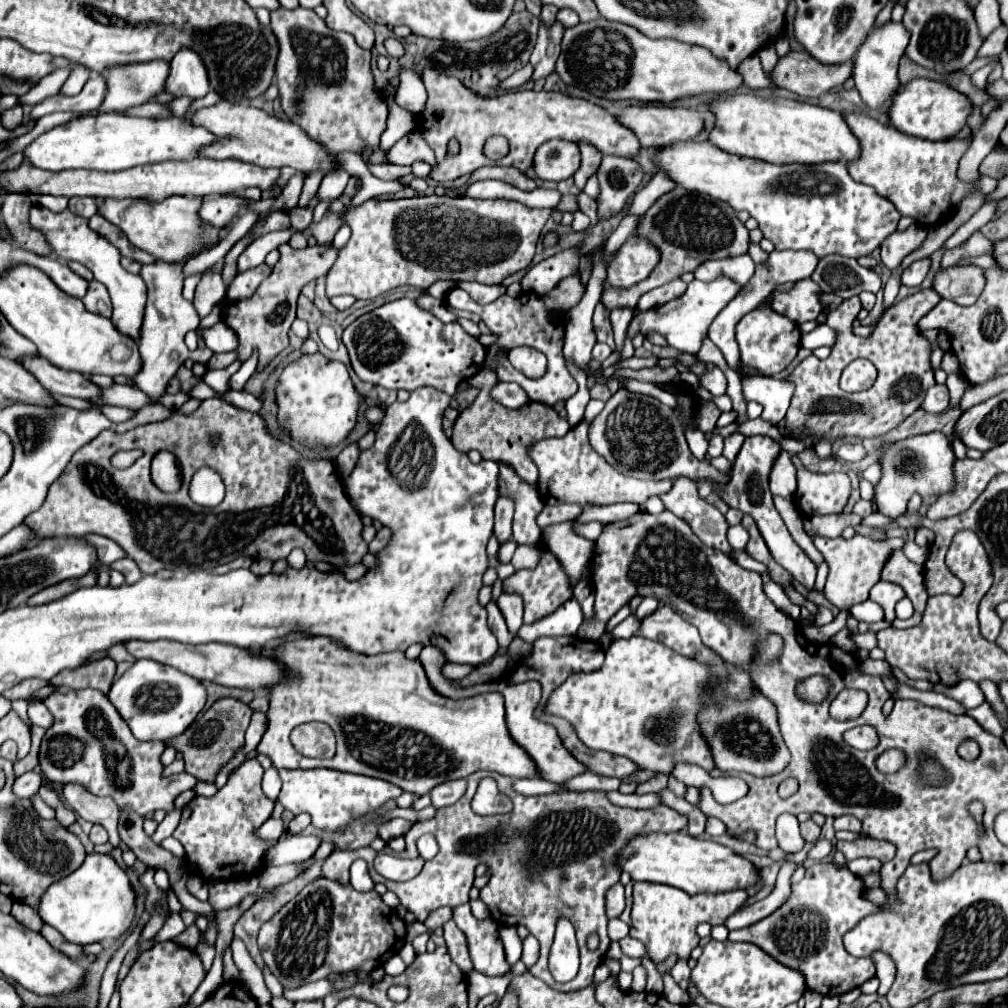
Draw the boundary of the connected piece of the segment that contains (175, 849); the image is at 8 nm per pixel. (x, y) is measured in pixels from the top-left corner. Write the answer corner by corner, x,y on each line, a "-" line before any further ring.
172,836
163,840
161,846
172,852
180,859
183,859
185,856
185,851
181,843
174,839

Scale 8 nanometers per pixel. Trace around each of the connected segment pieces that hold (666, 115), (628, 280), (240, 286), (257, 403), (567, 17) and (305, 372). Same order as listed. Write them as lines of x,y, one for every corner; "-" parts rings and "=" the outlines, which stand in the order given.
632,105
624,107
616,115
618,123
628,127
640,141
642,147
664,147
672,141
706,141
710,129
714,127
712,113
682,109
682,107
664,107
664,105
=
630,237
608,267
608,283
614,287
632,287
646,279
656,267
660,253
642,237
=
263,263
258,267
254,267
254,269
238,273
234,283
228,287
228,293
226,293
228,299
230,301
240,301
240,299
250,297
256,291
256,287
260,285
260,281
264,281
271,272
272,268
=
226,391
224,395
220,395
220,393
212,393
212,397
222,397
222,399
228,399
232,405
236,405
236,407
240,407
240,409
246,409
246,411
260,411
262,409
262,397
258,397
258,395
252,395
252,393
248,393
248,391
=
562,9
556,19
564,25
564,27
572,27
572,25
578,25
580,19
578,19
578,13
576,11
570,11
570,9
=
306,355
290,363
278,383
278,419
288,433
310,447
332,447
346,439
356,423
360,395
354,389
348,369
340,361
328,361
324,355

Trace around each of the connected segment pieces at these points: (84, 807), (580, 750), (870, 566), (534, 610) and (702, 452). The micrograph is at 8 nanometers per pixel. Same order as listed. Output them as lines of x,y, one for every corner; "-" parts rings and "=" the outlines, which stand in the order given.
68,783
62,789
62,797
68,803
68,807
72,807
72,811
78,813
82,819
102,825
110,835
112,847
118,847
121,840
116,831
116,823
120,811
112,797
96,797
88,793
80,783
=
546,715
546,719
542,719
546,723
552,723
564,743
564,747
582,763
586,765
588,771
596,773
596,775
606,775
606,777
618,777
618,779
626,779
630,773
634,773
638,767
620,755
612,755
606,751
592,751
588,749
578,737
576,731
572,729
572,725
568,725
568,721
564,721
562,717
552,717
=
816,535
816,537
812,537
812,541
818,547
818,551
824,555
824,559
830,567
830,573
828,573
824,586
824,595
838,609
852,607
856,603
866,601
870,587
880,581
880,571
886,563
888,555
892,553
892,549
902,549
902,545
904,545
904,539
874,541
874,539
862,537
862,535
856,535
852,539
842,539
842,537
828,539
828,537
=
544,549
544,555
534,571
516,571
512,577
508,577
504,581
504,591
508,591
508,593
514,591
514,593
522,595
522,599
524,599
524,623
534,623
534,621
546,617
548,613
556,611
564,601
568,601
572,597
572,587
570,587
568,577
562,571
558,559
548,549
=
686,419
686,427
684,427
684,431
686,431
686,441
688,441
688,445
690,445
692,453
694,453
698,459
706,457
706,451
708,451
708,441
704,439
704,433
702,433
700,429
694,429
690,419

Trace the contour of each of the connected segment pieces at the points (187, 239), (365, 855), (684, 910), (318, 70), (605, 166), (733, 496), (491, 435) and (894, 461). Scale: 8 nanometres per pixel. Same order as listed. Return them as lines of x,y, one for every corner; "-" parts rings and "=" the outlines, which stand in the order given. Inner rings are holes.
172,195
160,203
136,199
130,201
130,205
126,205
124,209
124,199
106,199
98,203
98,213
112,225
120,227
120,231
128,237
128,241
134,247
154,255
156,259
170,263
188,259
190,255
206,249
208,245
216,245
218,239
222,237
220,229
212,229
198,217
200,203
202,203
200,197
=
482,771
468,777
468,789
462,799
454,805
436,809
436,815
428,821
418,821
404,835
406,849
400,857
416,857
416,839
422,833
432,833
438,839
440,851
434,859
426,861
420,875
410,881
394,883
374,873
372,861
378,855
372,847
356,851
334,851
322,865
326,879
348,883
348,869
354,857
362,857
368,863
368,871
374,883
384,883
388,891
394,891
402,905
416,915
422,923
430,911
438,907
458,907
468,901
468,891
474,883
474,867
484,863
490,869
490,883
480,889
480,899
488,905
490,917
498,925
526,925
528,931
540,941
540,959
530,969
532,975
548,983
556,991
578,991
592,983
594,969
604,959
610,939
606,935
606,893
620,879
618,853
638,833
650,831
682,831
688,825
688,817
678,811
658,805
652,809
624,809
608,801
604,791
584,793
550,793
538,797
526,797
512,789
512,779
492,773
502,793
506,793
514,809
508,815
476,817
470,809
472,795
476,793
478,781
484,779
-
564,915
576,929
580,947
580,971
570,983
556,983
548,971
548,951
554,939
556,919
-
590,933
600,935
600,947
596,951
586,949
586,937
=
634,883
634,905
632,905
632,927
630,937
640,939
648,955
662,963
670,953
688,959
690,951
698,945
700,937
696,933
698,923
706,921
710,925
722,925
736,909
740,909
748,899
746,889
736,889
732,893
700,893
688,895
676,887
660,883
=
280,7
272,11
270,27
276,33
280,45
280,53
276,59
276,83
286,117
300,129
304,129
308,137
314,137
314,141
320,141
328,145
328,149
334,149
334,153
362,153
364,149
372,147
374,155
370,157
370,163
384,163
386,153
380,149
380,135
386,129
388,109
386,103
378,99
374,87
374,79
370,73
370,51
360,49
350,33
336,33
328,29
324,19
320,19
312,9
304,7
296,7
292,11
=
606,155
598,167
596,177
600,181
600,197
596,201
598,217
606,219
626,207
626,201
636,193
642,181
642,169
628,157
=
752,435
746,437
733,465
732,465
732,479
726,487
722,489
715,489
716,485
713,483
712,491
728,505
734,509
740,509
742,513
750,515
756,525
758,531
762,533
772,557
776,559
776,563
780,567
784,567
788,573
792,573
792,577
802,583
808,591
812,591
814,587
814,579
816,579
816,565
810,561
810,557
800,549
798,543
794,543
792,535
788,533
782,517
778,515
774,503
772,503
772,493
768,489
768,473
772,469
772,463
776,459
776,455
780,453
780,447
768,437
768,435
-
754,455
758,455
758,461
754,463
=
482,369
480,373
476,373
474,377
468,379
468,383
472,387
478,387
480,393
478,397
474,399
474,403
464,409
460,413
460,417
456,419
454,423
454,433
452,433
452,445
462,451
462,453
468,453
472,449
476,449
482,459
492,459
492,461
504,461
508,463
510,467
516,469
516,473
536,485
538,481
538,469
536,465
530,461
528,453
526,453
526,447
540,441
540,439
546,439
546,437
564,437
568,431
570,431
570,425
566,419
562,419
554,407
548,407
544,403
528,403
520,409
506,409
502,407
500,403
492,401
492,397
488,395
490,387
496,383
496,375
488,369
=
942,433
918,435
888,445
880,457
880,463
882,463
882,479
876,485
878,511
890,519
898,519
906,511
908,499
914,493
942,495
950,491
954,485
954,475
952,475
954,451
950,447
950,441

